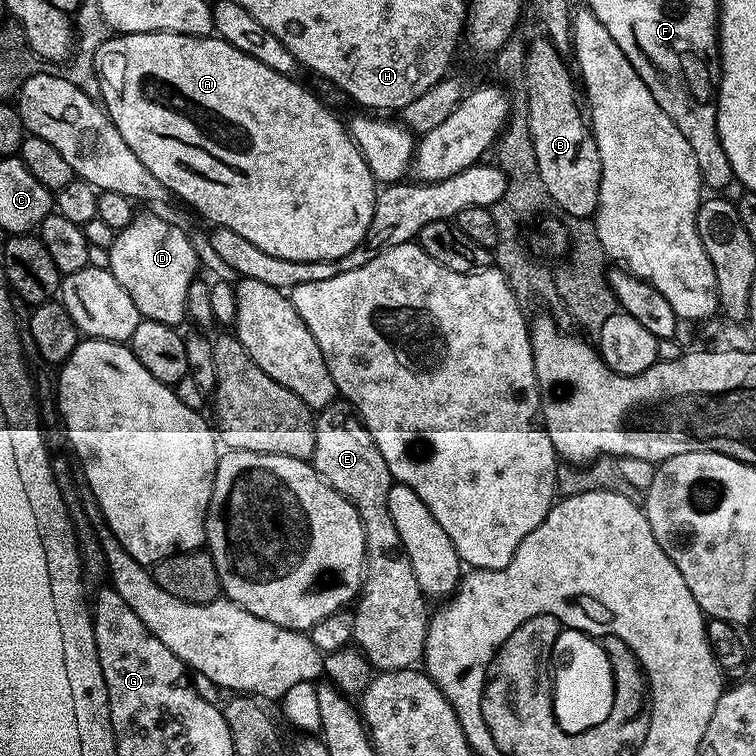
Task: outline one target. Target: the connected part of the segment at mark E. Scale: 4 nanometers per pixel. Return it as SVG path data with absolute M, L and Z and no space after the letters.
M333 402L328 407L319 409L315 423L316 437L310 463L339 496L352 503L364 531L364 576L360 585L360 595L354 601L352 640L371 661L373 669L394 672L398 668L419 665L425 634L428 632L430 608L424 605L425 594L418 586L418 578L414 578L408 555L400 546L398 530L394 530L394 518L390 518L388 495L394 481L386 466L386 458L382 458L378 446L374 446L374 438L370 438L370 430L364 428L359 415L343 403Z

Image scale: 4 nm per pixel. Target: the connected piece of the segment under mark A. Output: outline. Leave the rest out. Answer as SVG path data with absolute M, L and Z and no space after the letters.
M125 32L123 34L109 35L107 40L100 45L94 56L94 67L97 76L100 78L101 92L99 99L102 101L103 107L106 109L106 115L112 119L112 124L118 130L118 134L122 134L122 138L126 138L126 146L130 146L130 150L134 154L138 154L138 162L142 162L142 166L146 166L146 170L150 170L150 174L154 174L154 178L158 178L158 182L162 182L162 186L172 193L177 201L185 200L194 211L200 216L205 216L209 220L209 225L217 228L229 228L234 230L234 234L242 234L242 238L246 238L246 242L254 242L254 246L258 246L258 250L266 250L266 254L274 254L274 258L284 258L293 260L294 262L318 262L319 260L337 260L343 256L348 256L350 250L361 247L365 243L368 227L374 218L374 210L376 209L376 194L378 191L378 182L372 176L370 166L364 161L364 156L360 153L360 147L352 138L352 133L344 124L335 116L333 109L325 104L323 100L319 100L313 92L307 87L304 88L291 75L275 72L270 70L270 66L262 66L262 62L258 62L258 58L250 58L246 54L242 54L242 50L238 50L234 46L230 46L230 42L220 39L219 36L213 34L210 36L188 36L185 32Z

